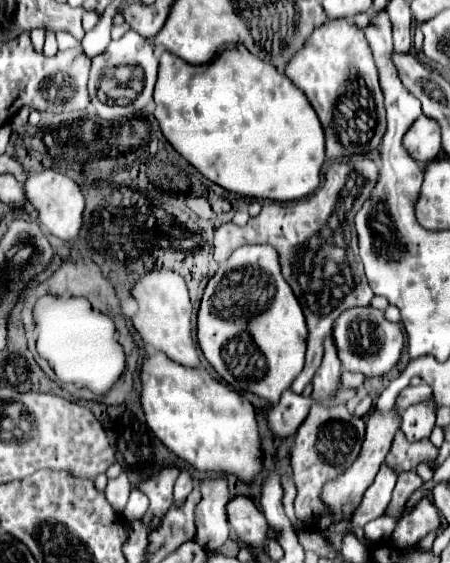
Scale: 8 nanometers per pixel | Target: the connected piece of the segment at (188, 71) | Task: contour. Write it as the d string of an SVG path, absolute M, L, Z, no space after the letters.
M243 45L225 47L205 65L179 63L179 57L165 51L159 61L155 105L155 119L165 139L215 185L239 195L271 201L295 201L319 187L325 137L311 103L269 61L255 57Z

